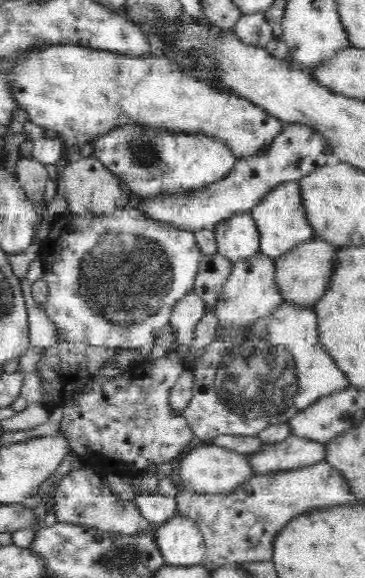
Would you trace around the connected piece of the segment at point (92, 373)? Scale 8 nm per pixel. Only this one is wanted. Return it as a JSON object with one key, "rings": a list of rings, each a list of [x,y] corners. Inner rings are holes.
{"rings":[[[60,329],[56,332],[56,342],[52,346],[38,348],[39,362],[34,373],[38,375],[38,381],[42,385],[42,394],[36,405],[44,408],[48,416],[55,408],[65,410],[74,399],[80,399],[82,395],[89,394],[106,377],[111,377],[111,370],[116,365],[116,353],[121,349],[114,349],[106,345],[94,345],[84,342],[65,340],[64,332]]]}

